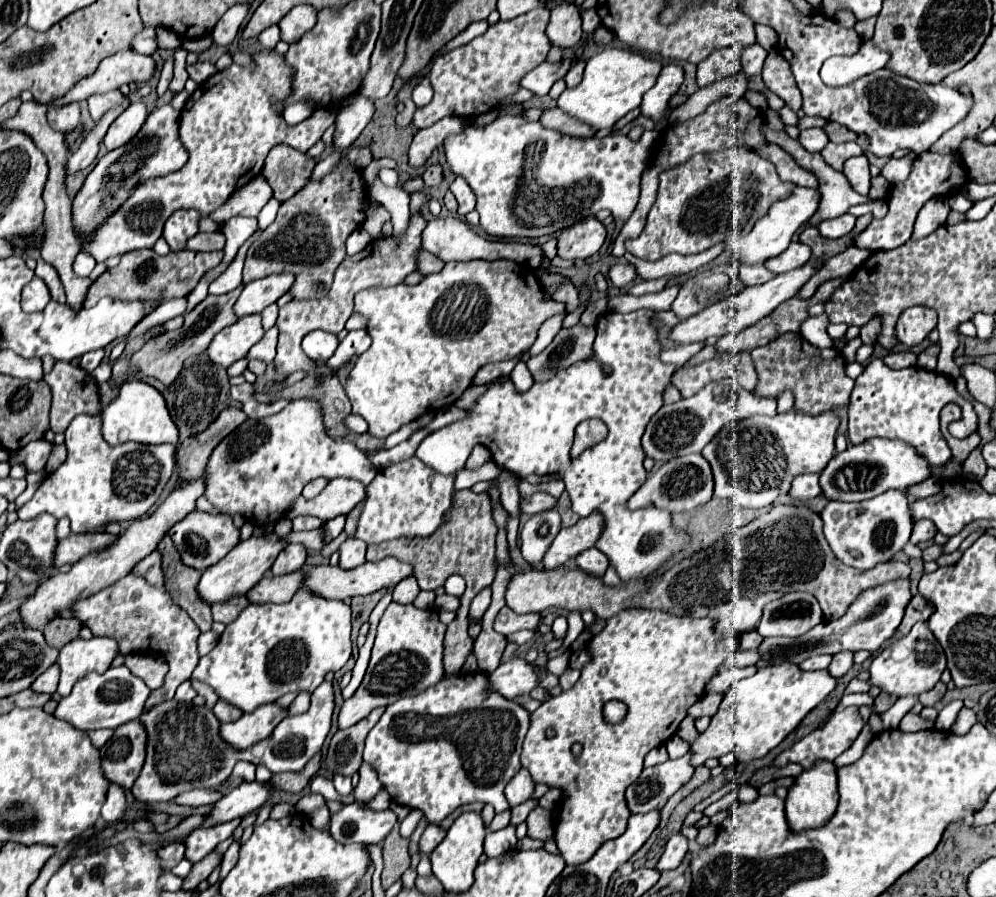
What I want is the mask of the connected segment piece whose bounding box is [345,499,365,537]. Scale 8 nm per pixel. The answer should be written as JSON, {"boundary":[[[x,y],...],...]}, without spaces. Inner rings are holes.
{"boundary":[[[365,499],[361,501],[361,503],[357,504],[356,507],[347,515],[347,523],[345,523],[345,533],[349,535],[349,537],[353,537],[353,533],[355,533],[355,525],[357,525],[357,517],[361,514],[361,509],[363,509],[363,505],[365,503]]]}

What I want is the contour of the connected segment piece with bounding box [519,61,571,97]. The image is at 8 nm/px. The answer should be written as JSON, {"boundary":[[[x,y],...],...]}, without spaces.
{"boundary":[[[559,61],[559,63],[541,63],[533,71],[529,71],[521,81],[519,87],[531,91],[535,97],[545,97],[551,89],[551,85],[565,77],[569,71],[571,61]]]}

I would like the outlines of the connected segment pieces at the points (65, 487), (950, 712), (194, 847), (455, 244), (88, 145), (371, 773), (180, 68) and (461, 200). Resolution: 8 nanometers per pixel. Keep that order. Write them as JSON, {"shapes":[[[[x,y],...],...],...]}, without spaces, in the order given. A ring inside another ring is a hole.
{"shapes":[[[[79,415],[71,421],[71,427],[65,433],[65,447],[67,447],[67,459],[65,463],[49,473],[39,489],[35,491],[33,499],[27,501],[19,509],[19,519],[29,521],[39,517],[41,513],[49,513],[55,519],[67,517],[71,521],[71,531],[73,533],[93,533],[99,527],[105,527],[107,523],[125,523],[133,521],[141,515],[145,515],[159,495],[163,493],[163,487],[173,475],[175,469],[175,445],[141,445],[141,443],[127,443],[119,447],[111,447],[105,443],[99,431],[99,421],[101,417],[91,419],[91,415]]],[[[951,701],[949,705],[941,707],[939,717],[937,717],[937,721],[935,721],[935,729],[937,729],[937,731],[949,731],[949,727],[955,723],[957,713],[959,713],[961,707],[963,707],[963,701]]],[[[239,819],[231,821],[231,823],[223,823],[219,827],[213,827],[213,829],[195,829],[187,843],[185,843],[185,859],[189,859],[191,863],[197,863],[201,861],[207,853],[211,853],[221,841],[225,841],[227,837],[233,835],[233,831],[239,827]]],[[[447,217],[447,219],[435,219],[429,221],[425,231],[423,231],[423,249],[429,253],[441,257],[445,263],[447,261],[473,261],[473,259],[485,259],[485,261],[497,261],[497,259],[509,259],[515,263],[527,263],[531,267],[541,267],[543,263],[543,249],[539,245],[531,243],[503,243],[503,241],[487,241],[473,233],[467,223],[457,217]]],[[[127,95],[123,103],[115,105],[109,113],[105,113],[99,121],[95,121],[95,127],[85,133],[81,145],[79,145],[77,149],[73,149],[73,153],[71,153],[71,157],[69,157],[69,165],[67,165],[67,171],[69,171],[69,173],[79,171],[79,169],[85,169],[85,167],[89,167],[89,165],[95,161],[95,157],[97,157],[97,153],[99,153],[99,143],[101,143],[101,139],[105,137],[109,125],[111,125],[111,123],[121,115],[121,111],[127,109],[129,105],[131,105],[131,99],[129,99],[129,95]]],[[[363,761],[361,767],[359,767],[359,785],[355,789],[355,797],[367,801],[373,795],[377,795],[379,789],[381,789],[381,783],[377,779],[377,771],[369,763]]],[[[183,47],[175,51],[175,75],[173,75],[173,81],[171,81],[171,85],[169,85],[169,91],[171,91],[171,93],[183,91],[185,81],[189,79],[187,71],[185,71],[185,57],[187,57],[187,51],[185,51]]],[[[455,179],[453,183],[451,183],[451,191],[453,191],[453,195],[455,195],[455,199],[457,199],[457,203],[459,203],[459,207],[457,207],[457,215],[467,215],[467,213],[471,213],[473,209],[475,209],[475,195],[473,195],[473,191],[467,187],[467,183],[463,183],[463,179]]]]}

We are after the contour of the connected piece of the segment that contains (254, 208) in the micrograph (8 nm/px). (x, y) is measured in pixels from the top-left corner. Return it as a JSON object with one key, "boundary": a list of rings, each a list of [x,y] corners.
{"boundary":[[[257,177],[253,179],[247,187],[235,191],[227,203],[223,203],[217,211],[213,211],[209,217],[223,225],[227,219],[235,215],[245,215],[245,217],[257,217],[259,211],[267,205],[267,201],[273,197],[273,191],[267,183],[267,179]]]}

